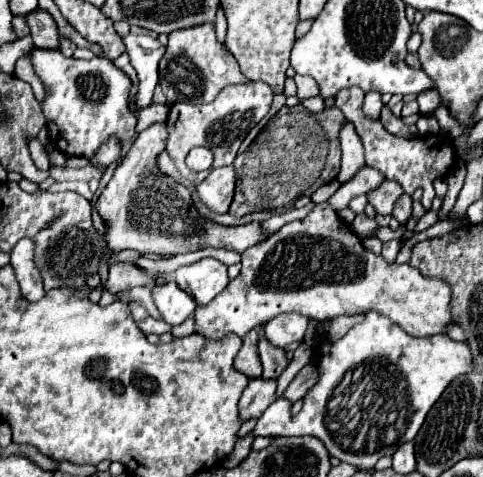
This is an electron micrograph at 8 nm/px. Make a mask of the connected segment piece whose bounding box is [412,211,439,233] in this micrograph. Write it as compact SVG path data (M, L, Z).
M428 211L424 213L422 217L420 217L420 221L416 223L416 227L412 229L414 233L420 233L420 231L424 231L424 229L429 228L431 225L435 224L438 221L438 212L436 211Z

